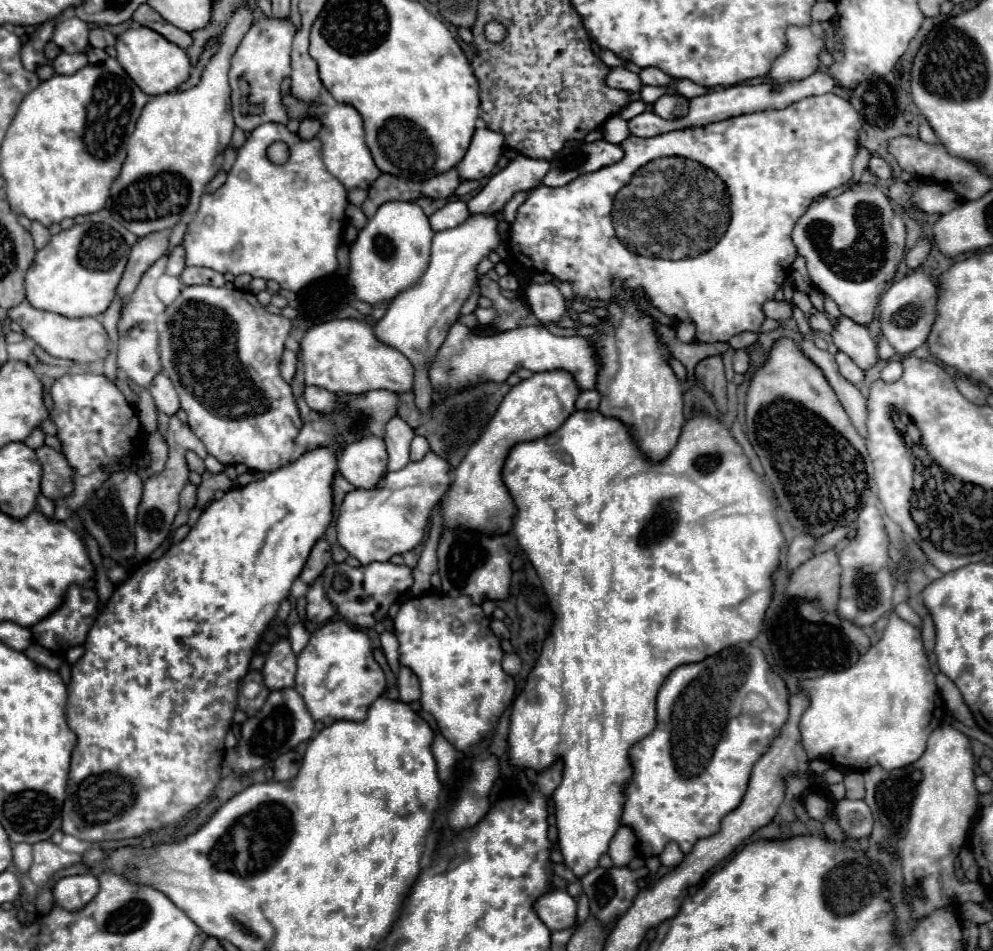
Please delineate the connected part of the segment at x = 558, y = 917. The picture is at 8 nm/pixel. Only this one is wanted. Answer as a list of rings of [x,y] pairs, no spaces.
[[[549,890],[535,902],[535,912],[551,932],[565,930],[575,924],[577,902],[565,890]]]

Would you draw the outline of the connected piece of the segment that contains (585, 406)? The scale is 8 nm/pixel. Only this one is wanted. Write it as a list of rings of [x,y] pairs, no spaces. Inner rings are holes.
[[[585,390],[585,392],[579,394],[575,406],[579,410],[597,410],[599,402],[601,402],[601,394],[597,390]]]

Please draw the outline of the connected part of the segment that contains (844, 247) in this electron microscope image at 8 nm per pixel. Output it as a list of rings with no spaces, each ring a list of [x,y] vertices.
[[[859,182],[839,196],[823,196],[813,202],[793,228],[793,242],[797,246],[797,254],[807,262],[807,272],[813,286],[823,296],[829,296],[847,318],[857,324],[869,324],[875,318],[879,296],[893,282],[897,266],[903,260],[905,224],[879,186]]]

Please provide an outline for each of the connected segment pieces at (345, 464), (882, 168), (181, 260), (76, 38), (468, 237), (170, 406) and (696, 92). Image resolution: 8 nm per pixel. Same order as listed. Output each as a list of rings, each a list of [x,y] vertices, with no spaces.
[[[359,440],[337,456],[337,470],[355,488],[375,488],[385,472],[385,442]]]
[[[871,158],[871,162],[869,162],[869,170],[871,170],[877,178],[883,178],[883,180],[893,178],[893,172],[891,172],[889,164],[887,164],[885,160],[881,160],[881,158]]]
[[[175,246],[169,254],[169,262],[167,262],[167,274],[171,276],[179,276],[185,268],[185,250],[181,246]]]
[[[77,16],[63,18],[55,24],[55,32],[51,38],[61,50],[75,54],[75,52],[87,52],[89,46],[89,26],[79,20]]]
[[[503,212],[499,214],[471,214],[463,224],[451,230],[441,230],[433,238],[431,262],[421,282],[401,292],[389,304],[385,316],[373,326],[373,332],[379,342],[391,346],[407,356],[423,354],[423,362],[431,362],[447,338],[449,328],[457,322],[461,306],[471,296],[477,286],[477,266],[489,252],[497,250],[503,242],[499,236],[499,222],[503,220]]]
[[[157,374],[151,388],[149,388],[153,400],[155,400],[155,406],[157,410],[165,412],[167,416],[173,416],[177,414],[179,410],[179,396],[173,388],[173,382],[165,376],[165,374]]]
[[[675,80],[673,86],[679,94],[683,94],[685,98],[697,98],[697,96],[705,96],[709,94],[709,90],[705,86],[699,86],[699,84],[693,84],[691,80]]]

